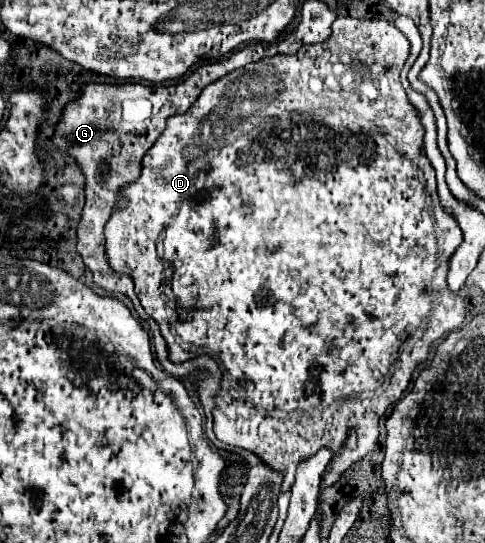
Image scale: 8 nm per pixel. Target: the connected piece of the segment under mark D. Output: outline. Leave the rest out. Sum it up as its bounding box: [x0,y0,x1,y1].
[105,16,465,492]

